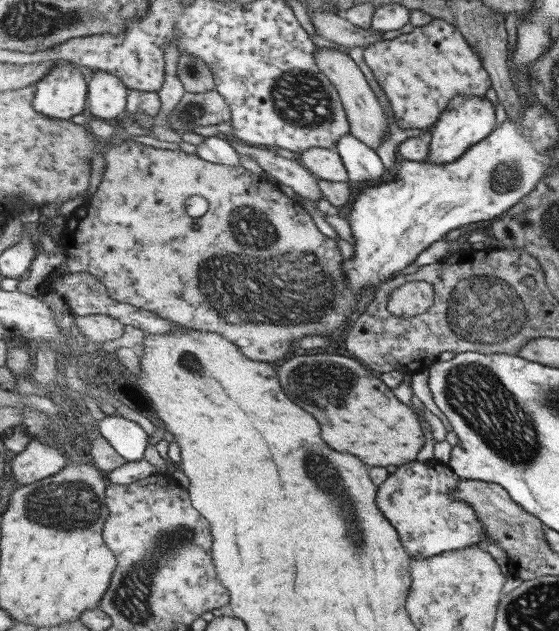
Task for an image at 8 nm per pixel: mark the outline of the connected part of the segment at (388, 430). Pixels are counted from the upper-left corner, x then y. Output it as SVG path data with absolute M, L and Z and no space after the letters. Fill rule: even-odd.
M301 355L290 358L278 371L282 387L286 387L286 395L294 399L300 407L306 407L312 415L318 415L322 423L322 435L326 435L326 443L336 451L346 451L358 455L370 467L388 467L388 465L404 465L418 459L420 449L426 445L426 435L416 413L404 405L390 387L376 377L376 373L356 357L344 355Z

